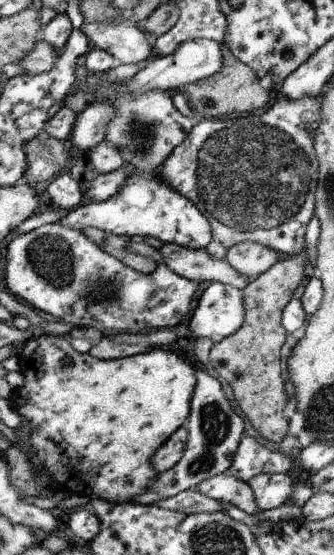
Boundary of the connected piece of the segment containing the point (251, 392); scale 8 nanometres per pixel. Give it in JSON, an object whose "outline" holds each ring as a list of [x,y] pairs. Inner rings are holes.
{"outline":[[[305,250],[275,263],[255,280],[250,280],[243,289],[246,318],[242,327],[221,342],[214,344],[209,353],[209,361],[215,371],[233,390],[237,405],[247,415],[251,425],[273,443],[281,443],[287,435],[289,421],[283,417],[283,407],[287,403],[283,377],[281,377],[280,350],[287,339],[281,325],[281,311],[290,304],[291,297],[305,275],[307,265]]]}

